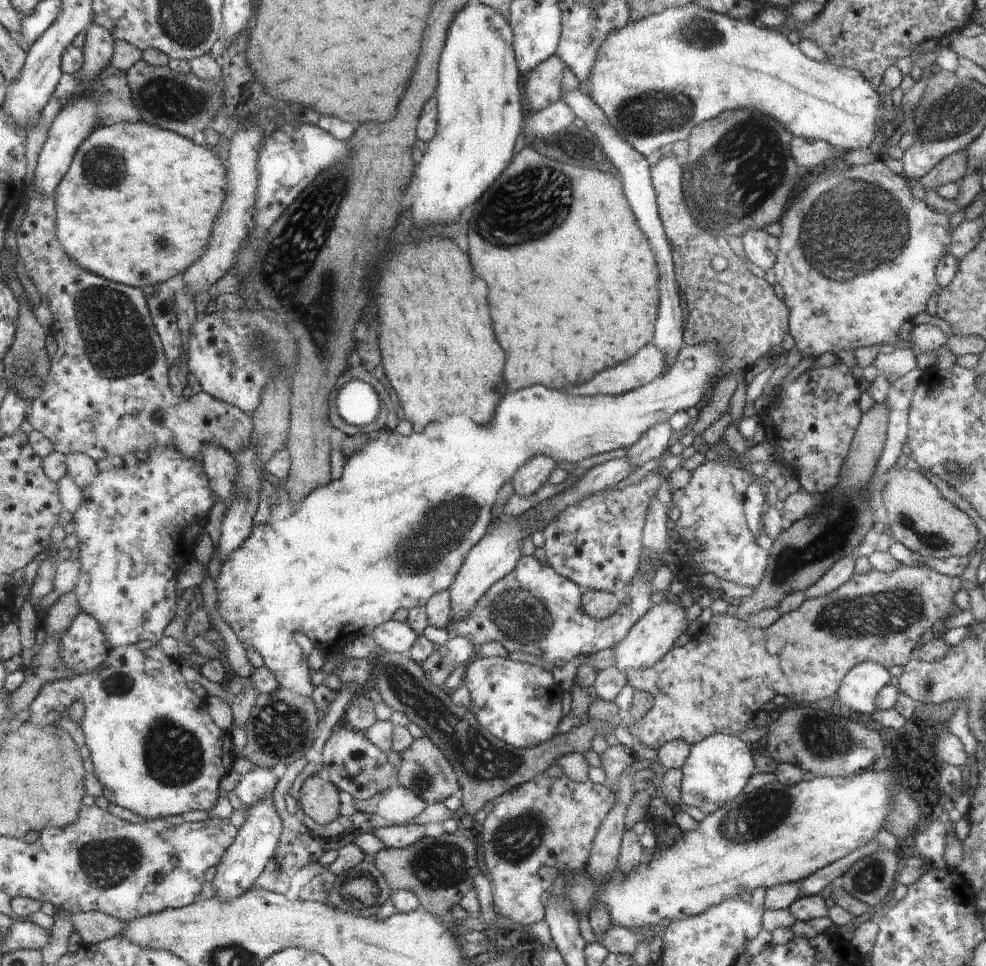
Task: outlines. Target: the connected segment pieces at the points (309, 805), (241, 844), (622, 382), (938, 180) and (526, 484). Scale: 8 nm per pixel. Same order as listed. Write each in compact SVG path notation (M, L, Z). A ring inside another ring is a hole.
M320 775L304 780L298 801L302 805L301 810L317 824L330 825L338 818L338 790L335 784L322 780Z
M272 796L261 799L252 804L246 810L245 822L238 830L238 836L232 842L231 850L228 850L225 860L219 865L216 878L213 880L216 886L216 897L222 901L232 901L253 889L254 882L260 876L262 870L274 856L278 842L280 841L280 816L272 804Z
M648 344L635 357L605 369L590 381L585 381L570 391L582 397L621 396L655 381L664 373L666 366L667 352Z
M968 148L949 155L938 162L921 180L924 188L939 189L947 183L958 183L967 174Z
M543 455L533 457L511 480L515 494L522 497L534 494L548 481L550 473L556 466L557 463L552 458Z

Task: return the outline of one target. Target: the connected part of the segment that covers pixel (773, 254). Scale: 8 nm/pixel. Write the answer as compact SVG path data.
M748 229L742 236L745 256L762 270L769 270L776 263L779 240L764 229Z

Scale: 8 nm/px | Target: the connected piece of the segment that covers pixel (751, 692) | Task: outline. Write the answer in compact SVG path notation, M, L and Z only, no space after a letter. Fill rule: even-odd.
M901 565L899 568L896 568L896 571L890 573L872 571L864 575L854 574L848 582L834 590L831 594L828 594L828 596L806 599L797 610L785 613L779 621L770 624L768 627L752 627L748 622L738 620L735 616L729 616L728 614L722 616L714 615L708 626L702 628L704 632L698 636L693 636L686 646L673 649L656 665L646 669L632 670L626 674L627 684L630 687L633 687L635 690L648 692L654 700L652 709L642 719L637 720L635 726L630 728L630 732L640 740L642 747L656 750L662 748L668 742L676 740L682 740L692 746L704 741L704 738L711 737L717 733L739 737L742 732L752 730L752 722L757 723L762 718L760 714L764 714L764 706L768 706L768 702L776 702L777 695L788 697L788 700L794 701L796 705L811 704L831 697L834 693L839 693L846 674L862 662L873 661L888 669L897 665L904 667L912 659L911 653L918 646L918 638L927 630L938 627L942 620L952 612L952 596L954 596L954 592L958 588L960 588L958 577L954 580L954 577L939 574L926 565L921 565L920 567ZM882 647L886 651L890 650L898 658L880 658L880 649Z

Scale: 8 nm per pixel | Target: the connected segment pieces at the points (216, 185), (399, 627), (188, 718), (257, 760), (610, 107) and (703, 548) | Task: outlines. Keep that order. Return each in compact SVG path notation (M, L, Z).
M121 122L116 125L98 127L76 154L71 170L55 194L59 242L62 243L68 257L93 274L98 274L100 277L111 279L122 285L139 287L144 290L147 287L164 283L179 274L184 276L197 261L200 261L200 258L207 254L215 223L222 213L227 198L227 187L230 185L227 162L218 158L210 149L210 146L196 146L191 139L186 139L175 131L153 126L146 122Z
M392 620L375 629L372 636L376 640L377 647L393 654L406 656L417 642L418 635L407 623Z
M137 645L116 647L100 669L95 669L88 674L80 674L72 680L57 681L46 685L40 697L32 704L29 710L34 720L43 720L52 711L66 712L66 710L72 708L72 702L76 699L83 699L86 704L87 712L81 724L86 734L87 744L91 749L95 770L106 788L105 796L111 803L129 809L136 815L148 820L159 820L174 815L180 816L191 810L207 811L208 814L211 814L211 811L216 808L216 804L220 800L220 782L222 782L222 778L226 778L230 772L236 770L236 738L232 738L230 731L222 730L216 724L211 716L208 700L198 696L193 690L192 684L184 678L181 660L170 658L170 656L167 657L166 652L162 650L160 645L154 645L149 650L142 650Z
M282 687L271 694L259 694L244 727L248 737L244 755L257 767L273 769L280 763L286 766L293 764L312 746L312 730L316 722L316 708L311 697L295 694Z
M693 3L684 7L665 9L660 13L653 13L641 20L630 20L627 26L612 32L605 39L604 46L602 46L600 52L602 54L600 54L600 58L594 64L592 78L590 78L591 93L589 97L605 113L612 127L644 157L650 156L653 152L661 151L667 145L672 146L676 141L687 140L697 125L705 121L711 121L712 118L719 117L721 113L728 110L736 110L736 108L756 108L756 110L762 110L768 116L780 118L780 122L784 126L788 126L788 131L792 130L792 134L796 134L796 137L825 141L832 147L837 147L842 151L867 149L875 140L876 133L880 128L887 126L889 130L892 130L892 125L887 124L887 119L881 118L880 108L882 108L883 103L880 101L876 88L872 87L866 78L855 69L838 67L828 60L824 62L808 60L796 46L792 46L786 38L782 38L782 34L772 32L772 29L761 26L755 20L732 19L728 16L699 8Z
M710 455L702 466L692 471L686 488L672 490L671 505L680 510L674 533L688 547L696 578L710 573L720 581L738 586L756 589L760 584L770 554L756 544L744 517L745 493L755 479L747 466L736 468L732 463Z

